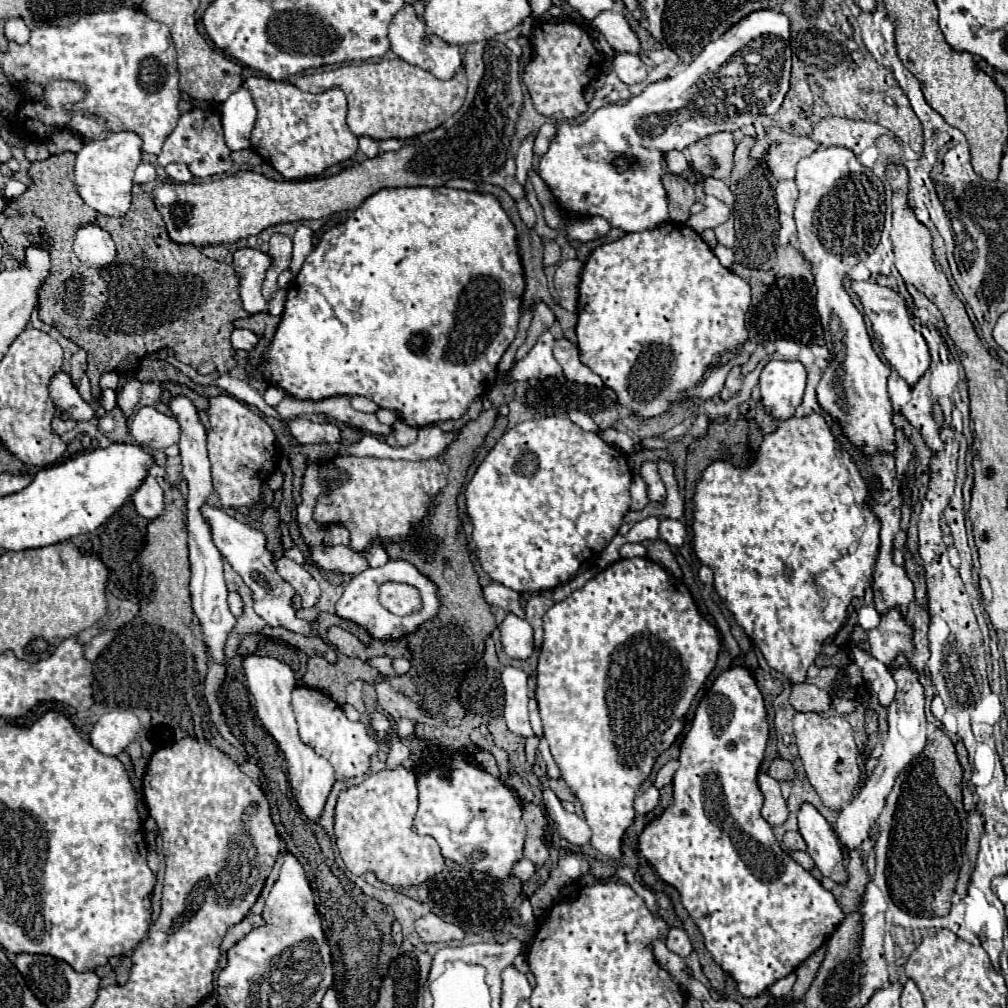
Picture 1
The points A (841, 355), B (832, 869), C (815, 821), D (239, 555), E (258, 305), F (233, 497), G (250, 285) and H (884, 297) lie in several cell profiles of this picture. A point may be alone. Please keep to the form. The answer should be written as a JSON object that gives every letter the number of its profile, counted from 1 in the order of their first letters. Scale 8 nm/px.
{"A":1,"B":2,"C":2,"D":3,"E":4,"F":5,"G":4,"H":6}

